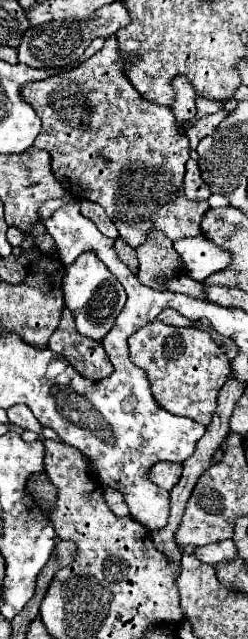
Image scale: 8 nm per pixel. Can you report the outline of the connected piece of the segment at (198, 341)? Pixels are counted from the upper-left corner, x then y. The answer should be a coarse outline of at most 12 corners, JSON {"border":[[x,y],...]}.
{"border":[[207,331],[129,337],[159,407],[205,427],[231,373]]}

